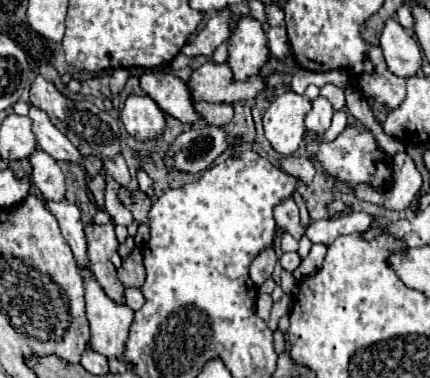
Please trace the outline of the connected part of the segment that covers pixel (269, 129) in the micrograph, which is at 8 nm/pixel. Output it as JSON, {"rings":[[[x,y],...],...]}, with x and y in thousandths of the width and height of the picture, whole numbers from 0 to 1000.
{"rings":[[[667,241],[640,257],[612,304],[616,362],[653,410],[691,399],[709,362],[709,304],[723,294],[723,267],[705,251]]]}

